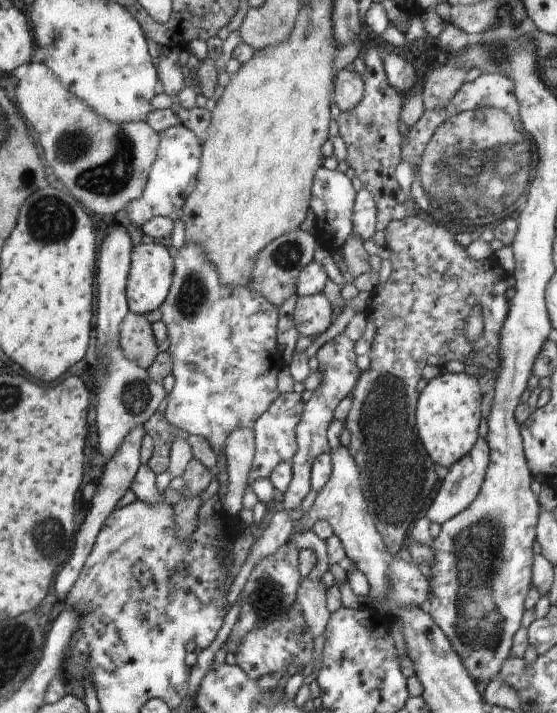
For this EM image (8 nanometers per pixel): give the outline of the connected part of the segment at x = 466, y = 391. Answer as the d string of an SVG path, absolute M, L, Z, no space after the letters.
M441 372L419 394L415 420L421 442L435 464L450 469L470 453L479 438L482 390L474 376Z

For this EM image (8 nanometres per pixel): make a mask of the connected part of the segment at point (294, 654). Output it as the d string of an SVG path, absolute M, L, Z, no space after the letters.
M295 605L288 608L287 612L288 614L284 614L284 618L278 618L274 622L258 628L258 630L252 630L244 638L244 644L240 644L236 648L234 656L236 665L240 666L248 678L252 678L260 686L262 692L264 690L272 692L285 675L292 671L302 670L310 662L313 662L313 638L303 615L296 610Z

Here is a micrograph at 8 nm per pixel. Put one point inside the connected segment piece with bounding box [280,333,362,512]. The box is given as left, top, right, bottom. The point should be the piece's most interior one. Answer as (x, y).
(336, 358)

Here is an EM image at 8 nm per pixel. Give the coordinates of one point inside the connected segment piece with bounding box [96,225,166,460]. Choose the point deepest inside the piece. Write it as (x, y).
(127, 396)

